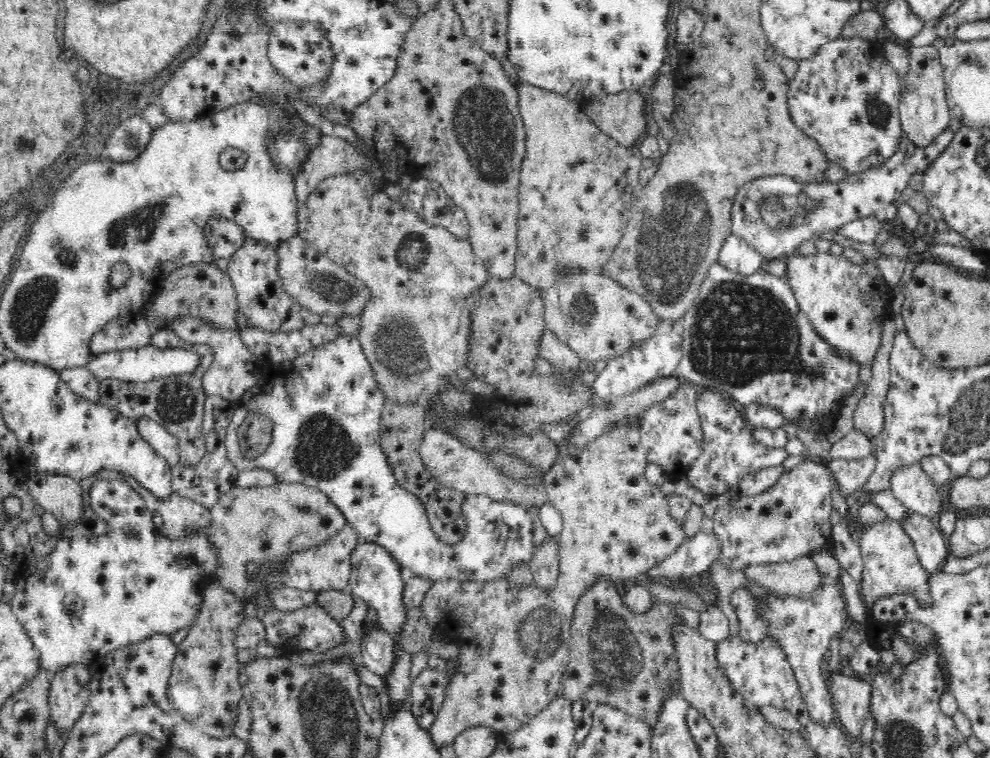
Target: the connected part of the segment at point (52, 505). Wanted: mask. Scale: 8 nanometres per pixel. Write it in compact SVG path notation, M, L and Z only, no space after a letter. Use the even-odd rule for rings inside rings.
M34 474L34 476L27 478L27 484L30 494L39 504L41 510L54 514L60 525L62 523L70 523L71 525L82 512L82 489L74 478L64 474Z

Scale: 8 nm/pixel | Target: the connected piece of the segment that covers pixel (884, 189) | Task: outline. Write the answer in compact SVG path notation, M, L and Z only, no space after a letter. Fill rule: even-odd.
M947 128L927 145L918 145L908 139L902 130L899 147L882 164L849 174L846 180L816 183L815 228L839 229L852 220L866 216L879 218L884 224L892 223L897 218L901 192L907 187L909 177L916 172L924 173L925 168L950 142L953 134L954 131Z

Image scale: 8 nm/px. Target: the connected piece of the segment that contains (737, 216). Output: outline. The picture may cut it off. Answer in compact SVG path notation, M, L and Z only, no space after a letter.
M756 178L740 187L730 209L731 232L753 245L765 262L796 252L796 248L800 246L800 224L796 222L784 228L766 224L762 218L762 208L764 208L762 204L764 204L764 194L760 188L760 179Z

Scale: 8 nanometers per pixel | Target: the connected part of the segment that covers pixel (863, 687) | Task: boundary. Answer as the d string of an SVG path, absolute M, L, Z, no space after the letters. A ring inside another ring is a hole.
M834 673L828 682L836 720L851 738L862 736L865 720L871 713L870 681L856 680L842 673Z

